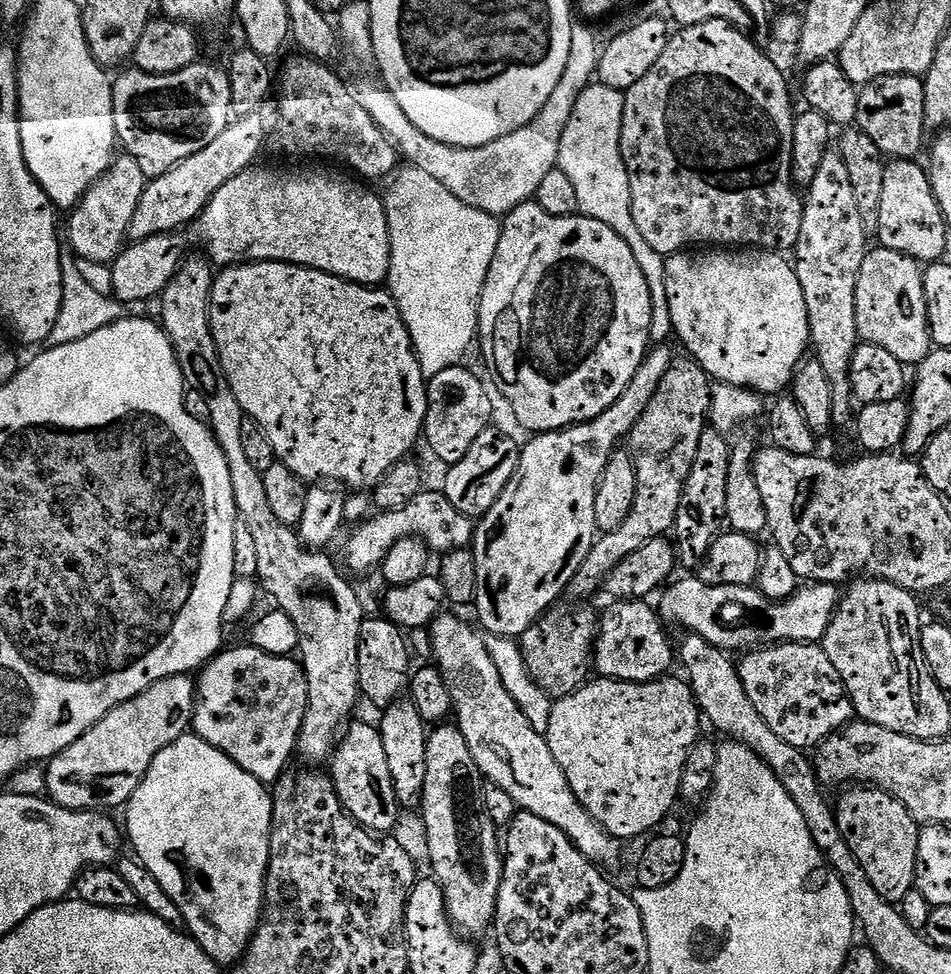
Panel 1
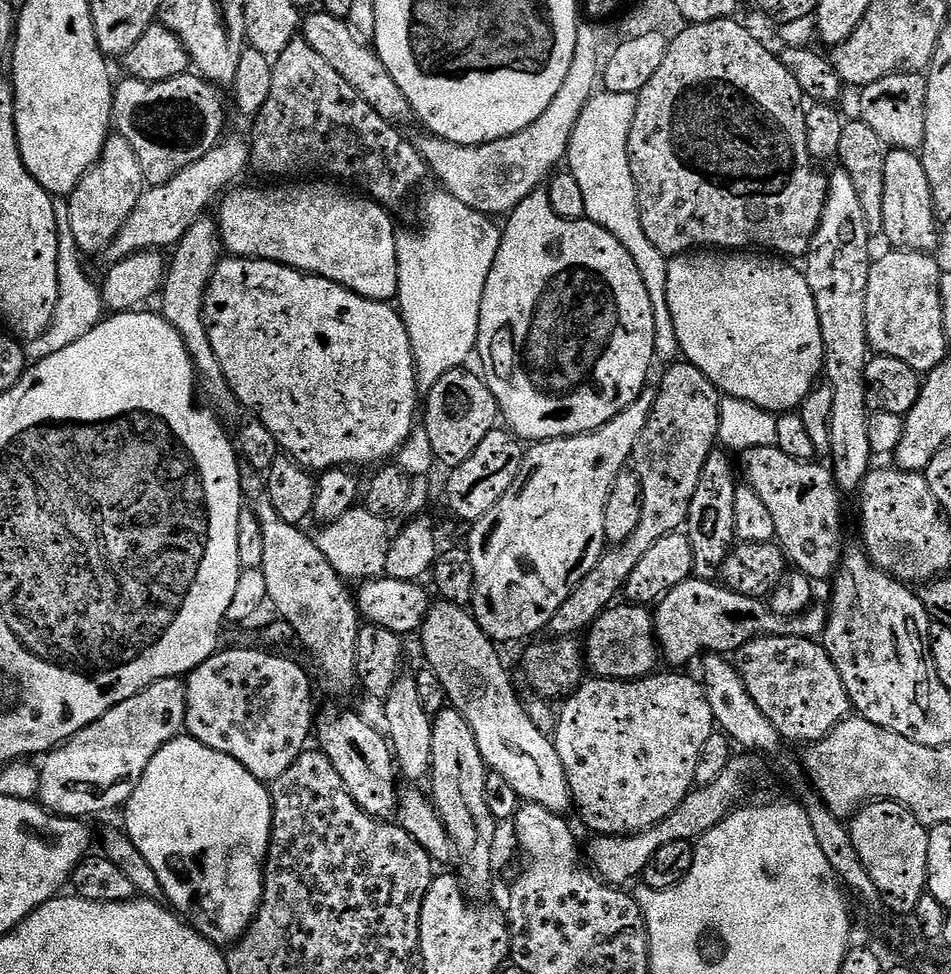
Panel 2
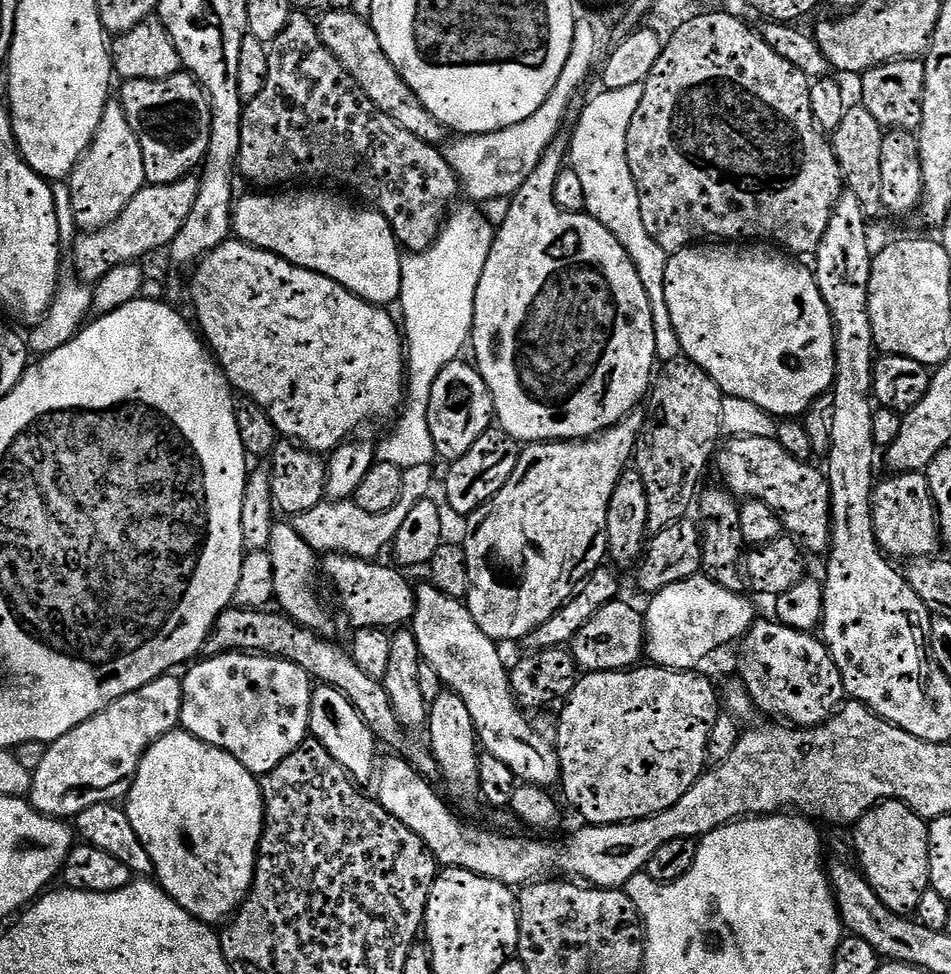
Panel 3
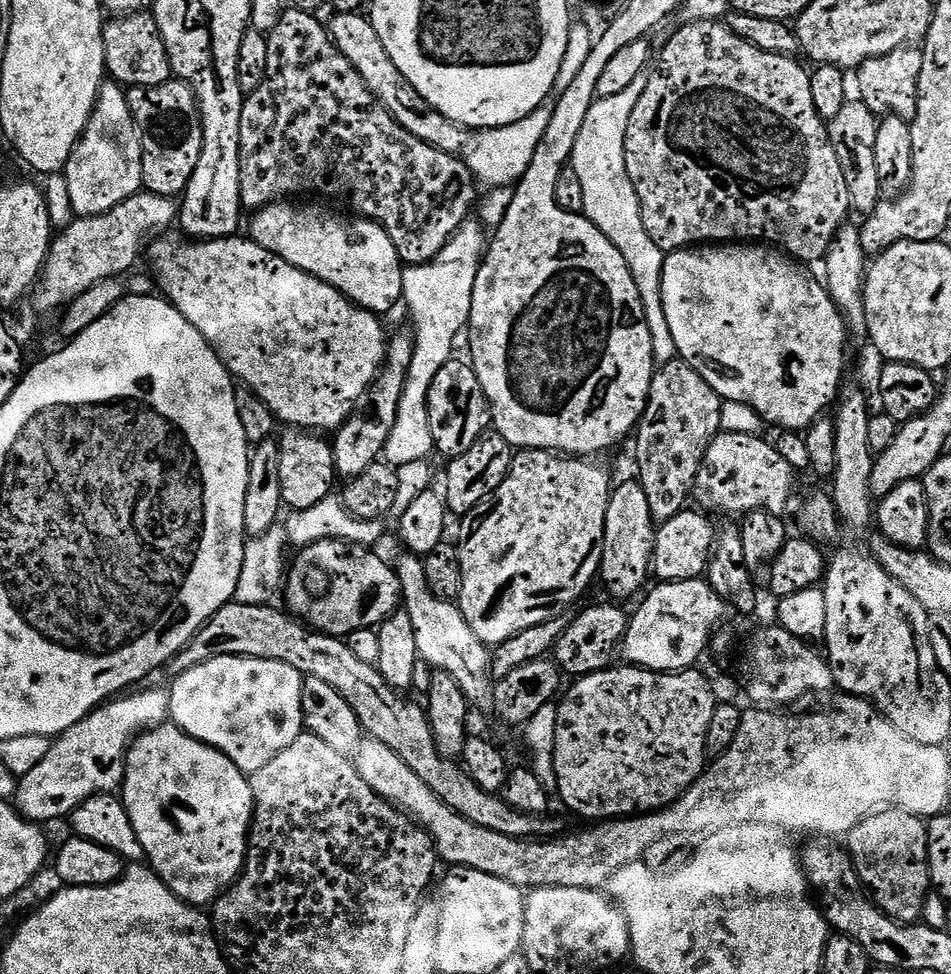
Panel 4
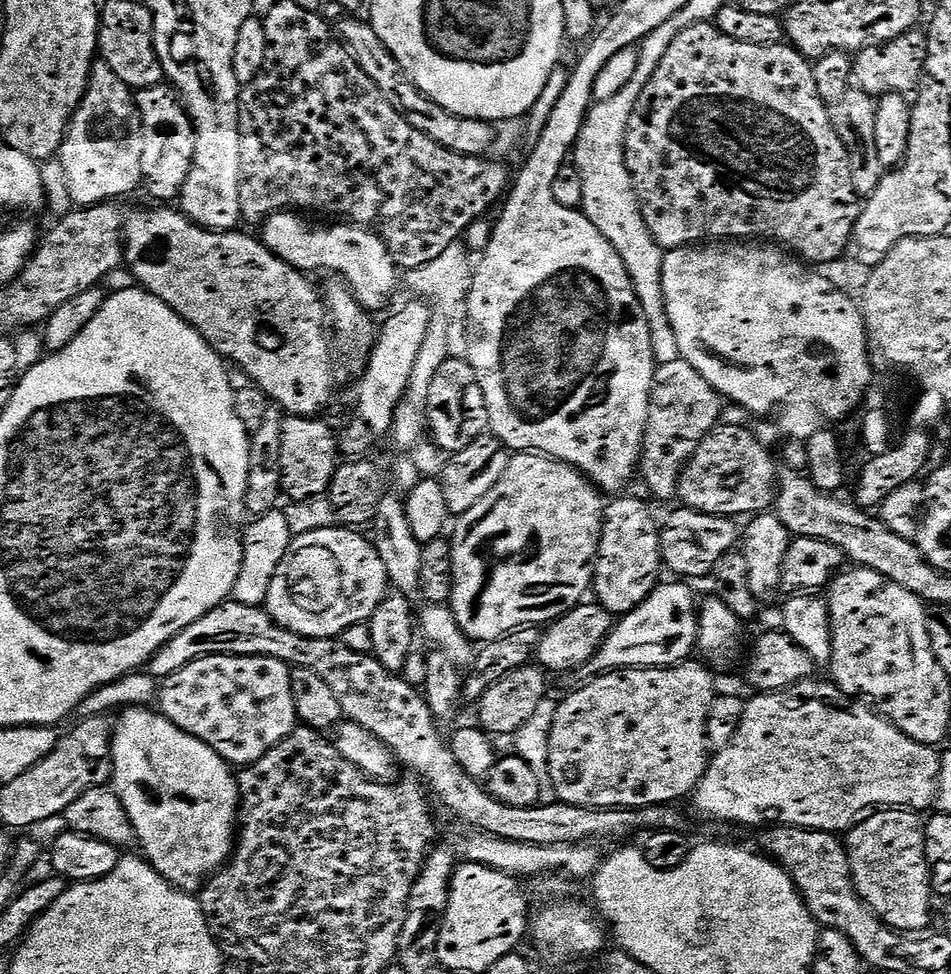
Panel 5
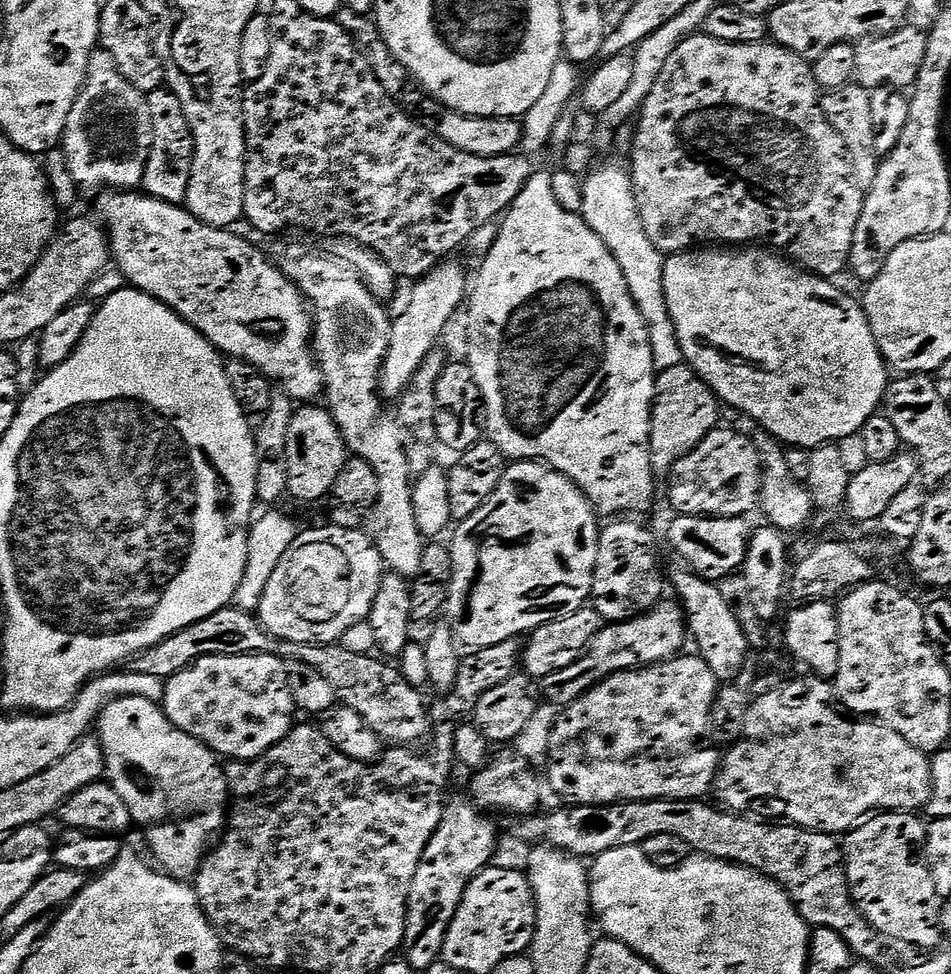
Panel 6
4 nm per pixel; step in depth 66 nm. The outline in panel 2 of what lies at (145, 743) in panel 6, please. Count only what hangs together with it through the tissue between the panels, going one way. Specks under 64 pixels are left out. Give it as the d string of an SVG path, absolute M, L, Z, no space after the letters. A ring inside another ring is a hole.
M181 734L150 758L150 766L146 766L122 815L123 831L146 858L150 870L158 874L164 900L213 944L235 944L251 926L264 893L264 861L272 837L272 794L265 781L254 778L234 758Z

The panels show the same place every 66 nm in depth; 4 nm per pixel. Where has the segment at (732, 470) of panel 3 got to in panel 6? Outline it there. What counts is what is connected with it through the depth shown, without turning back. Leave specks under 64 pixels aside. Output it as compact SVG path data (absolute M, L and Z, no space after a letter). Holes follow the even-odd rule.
M717 426L704 441L686 455L680 457L674 465L676 477L672 480L672 504L681 516L742 516L757 511L760 504L760 489L764 486L764 465L753 441L735 432L732 428Z

